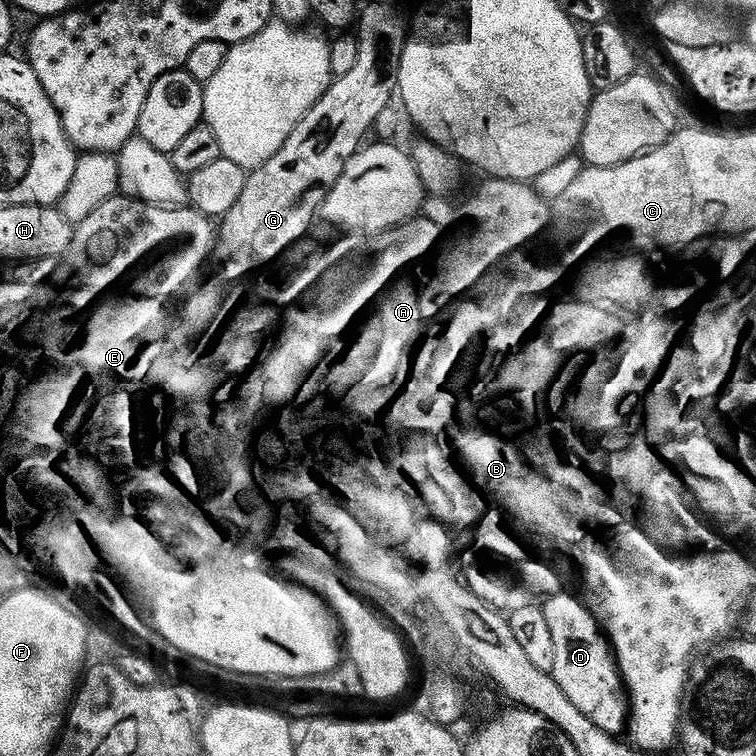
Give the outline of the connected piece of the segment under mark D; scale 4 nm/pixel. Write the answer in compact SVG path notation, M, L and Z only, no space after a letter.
M561 590L553 596L543 597L542 609L547 629L550 630L551 645L554 646L552 677L562 689L562 694L572 705L582 710L594 726L613 734L625 731L628 713L628 697L620 670L616 667L616 658L612 655L604 629L597 622L595 614L588 609L587 603L567 590Z

